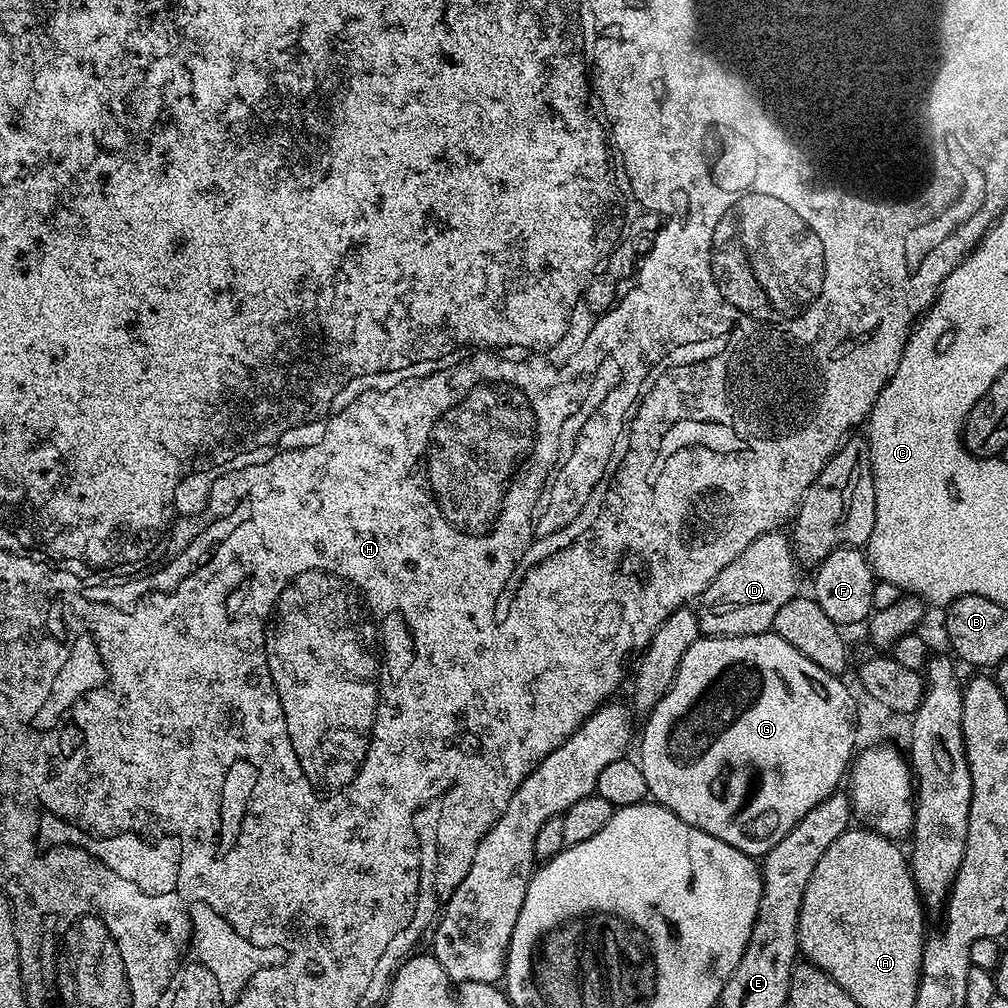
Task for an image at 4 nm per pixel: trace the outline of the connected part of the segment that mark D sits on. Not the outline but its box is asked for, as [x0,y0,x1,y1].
[699,531,801,636]

